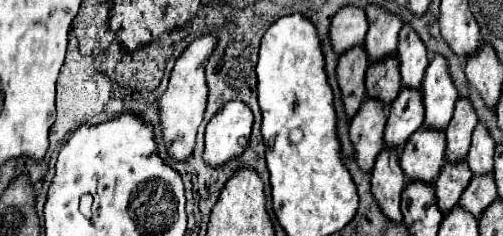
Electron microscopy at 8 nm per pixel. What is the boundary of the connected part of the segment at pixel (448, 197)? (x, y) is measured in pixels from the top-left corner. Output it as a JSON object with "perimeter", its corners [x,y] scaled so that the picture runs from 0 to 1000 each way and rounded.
{"perimeter":[[[917,682],[917,699],[881,699],[877,708],[877,733],[873,733],[869,784],[865,784],[865,818],[869,818],[873,886],[881,903],[889,903],[897,877],[909,869],[917,818],[932,784],[936,750],[940,750],[940,733],[936,733],[932,699],[924,699],[924,682]]]}

